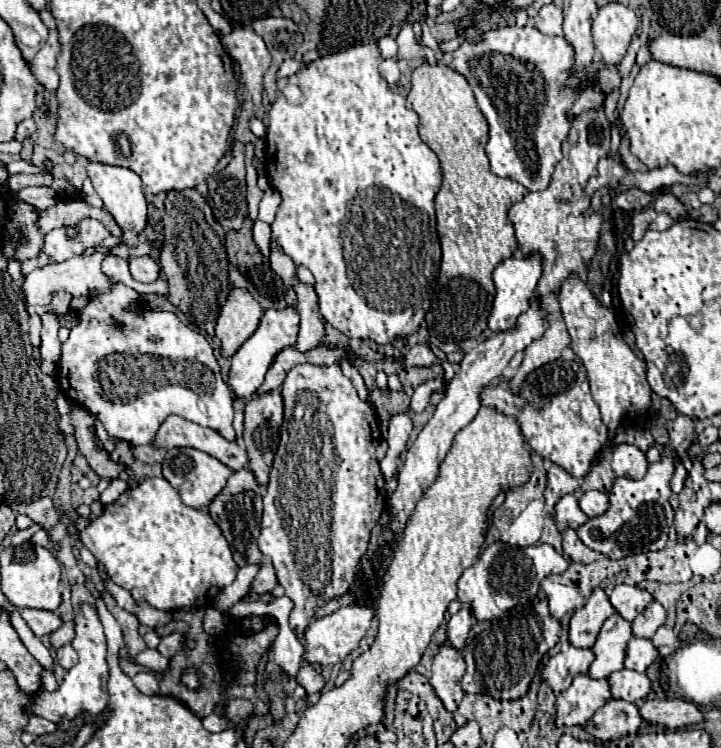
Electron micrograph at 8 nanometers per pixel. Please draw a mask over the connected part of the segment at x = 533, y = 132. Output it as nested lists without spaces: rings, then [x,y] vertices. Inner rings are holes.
[[[504,26],[484,32],[478,40],[462,40],[462,44],[452,52],[452,70],[462,74],[474,90],[478,108],[488,120],[490,140],[486,144],[486,154],[490,158],[492,172],[502,178],[512,178],[520,182],[530,192],[544,190],[550,182],[554,166],[560,160],[560,144],[566,140],[570,130],[570,120],[566,116],[578,92],[572,92],[582,78],[592,78],[602,62],[592,62],[592,66],[574,76],[570,82],[570,68],[574,64],[574,50],[562,36],[544,36],[534,26]]]

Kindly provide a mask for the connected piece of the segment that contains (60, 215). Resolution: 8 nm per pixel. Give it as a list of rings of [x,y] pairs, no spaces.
[[[59,200],[55,206],[39,216],[36,220],[36,226],[40,226],[40,232],[46,235],[54,228],[76,224],[78,220],[88,218],[88,216],[102,220],[116,238],[122,236],[122,230],[118,230],[118,226],[112,222],[110,214],[104,208],[92,208],[92,206],[84,204],[82,200]]]

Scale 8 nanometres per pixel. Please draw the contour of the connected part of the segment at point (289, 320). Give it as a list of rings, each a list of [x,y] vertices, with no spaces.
[[[288,306],[284,310],[266,310],[264,312],[258,330],[240,346],[240,350],[232,358],[230,382],[228,384],[230,384],[232,392],[236,394],[236,398],[248,398],[262,386],[264,376],[270,370],[276,354],[280,354],[280,350],[284,350],[286,346],[296,344],[298,328],[300,328],[300,314],[292,306]]]

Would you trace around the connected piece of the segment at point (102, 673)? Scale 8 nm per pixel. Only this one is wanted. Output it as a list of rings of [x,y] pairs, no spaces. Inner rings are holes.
[[[82,602],[76,616],[74,616],[74,630],[76,636],[72,640],[72,648],[78,652],[78,664],[68,670],[64,682],[58,686],[56,692],[36,692],[32,696],[32,714],[42,716],[50,722],[58,722],[62,718],[74,720],[78,714],[82,712],[90,712],[90,714],[100,714],[106,704],[108,704],[108,690],[106,690],[106,682],[108,682],[108,664],[106,664],[106,636],[104,636],[104,626],[100,622],[98,610],[94,604]]]

